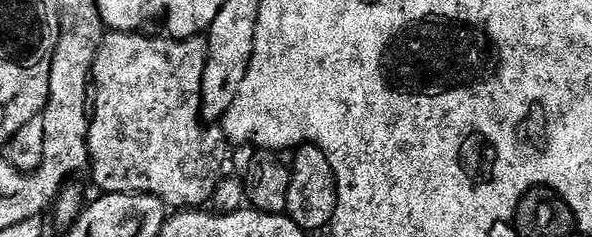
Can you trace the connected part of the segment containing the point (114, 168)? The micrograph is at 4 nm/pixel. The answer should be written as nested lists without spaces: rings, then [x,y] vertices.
[[[109,32],[101,41],[97,59],[93,61],[91,75],[95,93],[91,98],[91,117],[89,120],[89,170],[93,174],[93,182],[98,191],[106,194],[154,194],[164,200],[169,208],[201,208],[212,199],[217,183],[223,177],[221,169],[225,166],[225,146],[227,139],[224,130],[217,124],[206,124],[201,117],[201,81],[203,68],[207,64],[209,43],[204,37],[176,39],[172,36],[165,38],[144,38],[141,32]]]

